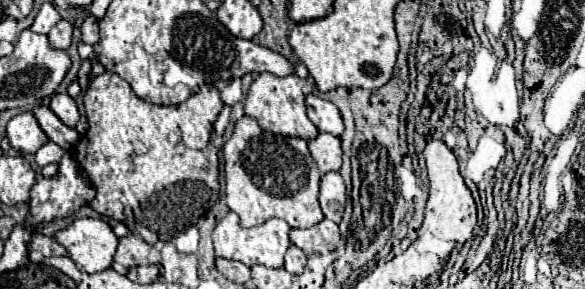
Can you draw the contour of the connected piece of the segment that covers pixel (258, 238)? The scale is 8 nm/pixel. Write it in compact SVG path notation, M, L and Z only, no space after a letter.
M228 212L218 226L212 232L212 240L214 240L214 250L218 258L230 258L230 260L238 260L246 266L254 266L254 264L262 264L268 268L282 268L284 266L284 254L290 246L290 238L288 238L290 226L286 224L286 220L282 218L272 218L268 222L264 222L262 226L254 226L254 228L242 228L238 224L238 216L234 212Z

